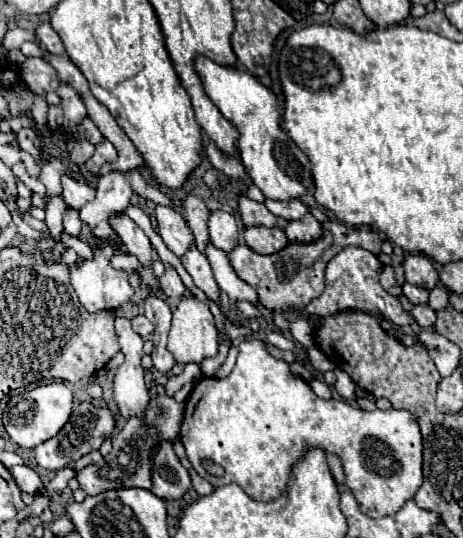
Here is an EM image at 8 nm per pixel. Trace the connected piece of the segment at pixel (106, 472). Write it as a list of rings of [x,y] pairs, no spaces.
[[[155,394],[143,412],[141,426],[123,426],[123,430],[113,438],[113,450],[105,456],[105,462],[87,466],[77,472],[81,488],[91,496],[119,488],[151,490],[151,466],[157,446],[163,442],[175,442],[179,436],[181,422],[183,422],[183,404],[179,404],[171,396]]]

